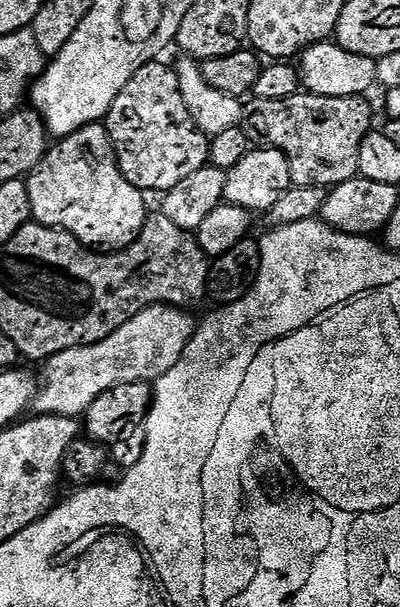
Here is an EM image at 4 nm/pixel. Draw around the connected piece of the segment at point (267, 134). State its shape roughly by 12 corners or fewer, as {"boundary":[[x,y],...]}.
{"boundary":[[366,96],[246,102],[245,128],[289,159],[292,185],[359,176]]}

